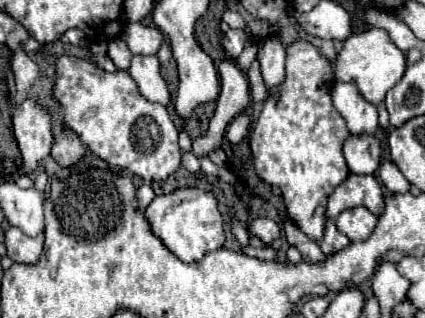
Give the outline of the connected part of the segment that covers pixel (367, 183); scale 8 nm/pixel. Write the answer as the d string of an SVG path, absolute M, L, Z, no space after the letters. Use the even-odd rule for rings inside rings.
M351 174L329 196L325 216L335 220L345 208L355 208L355 206L365 206L377 216L381 214L383 194L381 194L381 188L373 176Z

